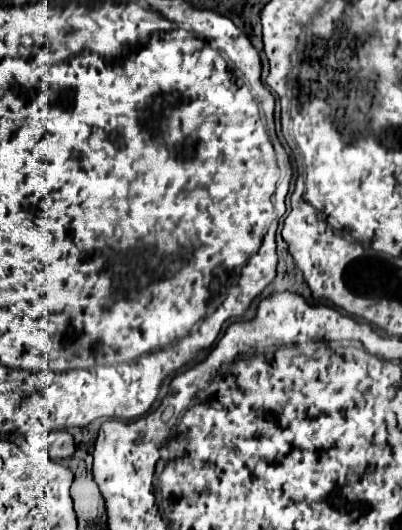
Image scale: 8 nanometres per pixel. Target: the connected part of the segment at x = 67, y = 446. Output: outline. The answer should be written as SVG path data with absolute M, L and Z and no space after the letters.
M58 430L58 432L54 432L54 440L52 440L52 444L50 444L50 448L48 448L48 452L50 452L50 456L52 458L68 458L68 456L72 456L74 454L74 438L72 438L72 434L68 434L66 430Z

